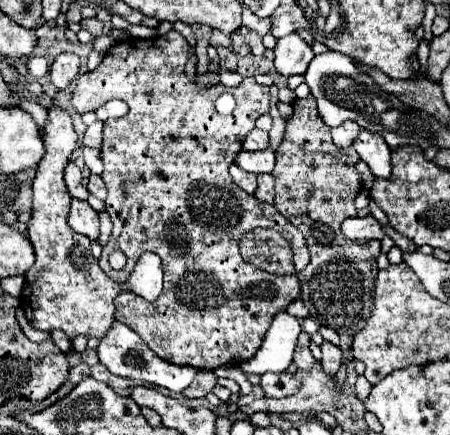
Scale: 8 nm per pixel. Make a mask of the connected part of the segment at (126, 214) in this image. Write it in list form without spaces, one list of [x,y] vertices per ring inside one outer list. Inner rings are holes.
[[[176,30],[150,40],[120,40],[106,52],[96,70],[86,72],[76,80],[72,102],[79,114],[95,111],[112,98],[124,100],[130,106],[126,116],[106,122],[100,148],[104,162],[102,180],[108,188],[106,212],[114,226],[110,242],[102,250],[100,268],[116,282],[126,282],[142,252],[158,254],[164,264],[162,296],[156,302],[146,302],[132,292],[120,292],[114,298],[116,320],[130,326],[162,360],[198,370],[216,370],[220,366],[236,366],[238,362],[250,360],[258,352],[274,314],[286,310],[290,302],[300,298],[300,282],[296,276],[264,274],[264,270],[250,268],[250,264],[242,260],[238,252],[242,234],[254,228],[272,228],[280,232],[292,248],[296,270],[302,270],[310,262],[310,254],[306,242],[298,242],[298,234],[302,232],[292,228],[274,204],[258,202],[238,188],[228,174],[230,164],[242,150],[246,134],[254,128],[256,118],[270,108],[268,86],[256,84],[254,78],[244,78],[236,88],[226,88],[222,84],[198,88],[184,74],[188,48],[188,42]],[[112,250],[122,250],[128,256],[128,264],[122,272],[112,270],[108,264]]]

